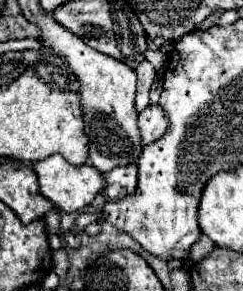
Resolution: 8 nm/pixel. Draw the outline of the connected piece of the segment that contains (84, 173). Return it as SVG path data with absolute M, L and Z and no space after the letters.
M53 154L45 160L39 160L39 162L35 162L33 168L39 178L41 194L45 198L49 198L63 212L77 212L77 210L89 206L93 202L93 198L105 188L105 178L101 172L97 172L97 168L93 168L89 164L71 166L61 154Z

